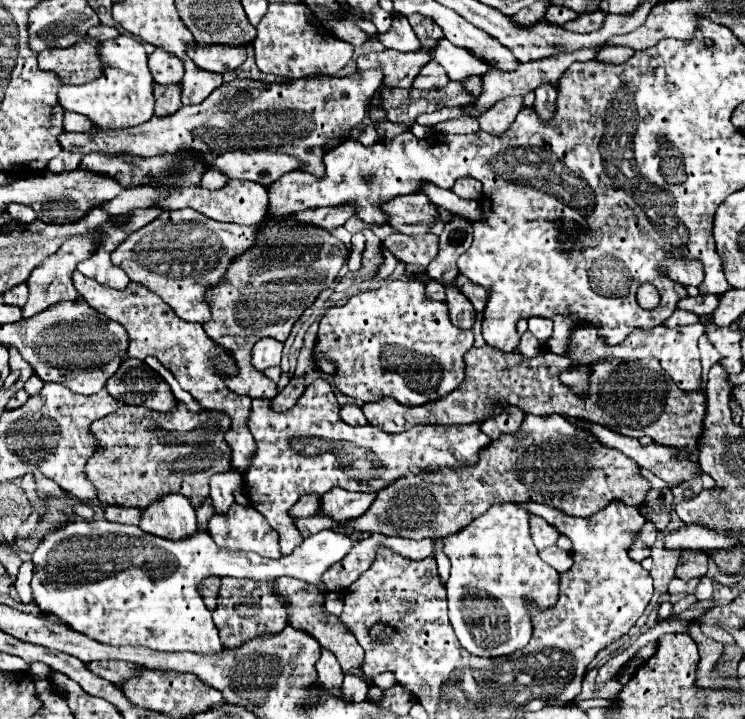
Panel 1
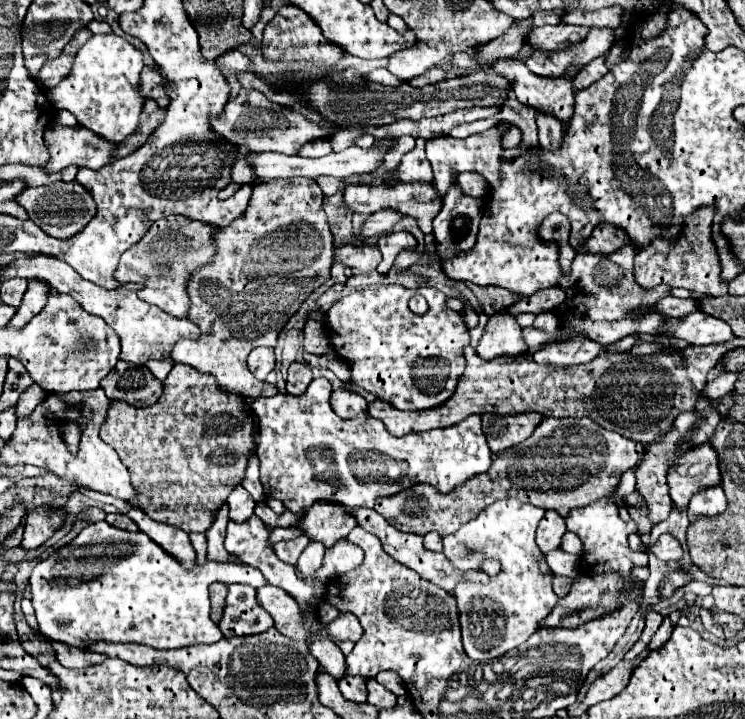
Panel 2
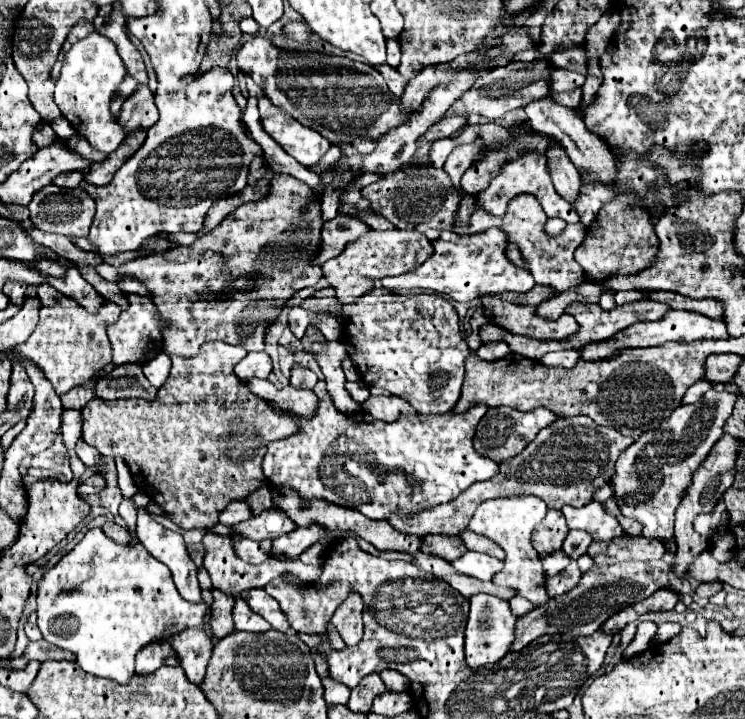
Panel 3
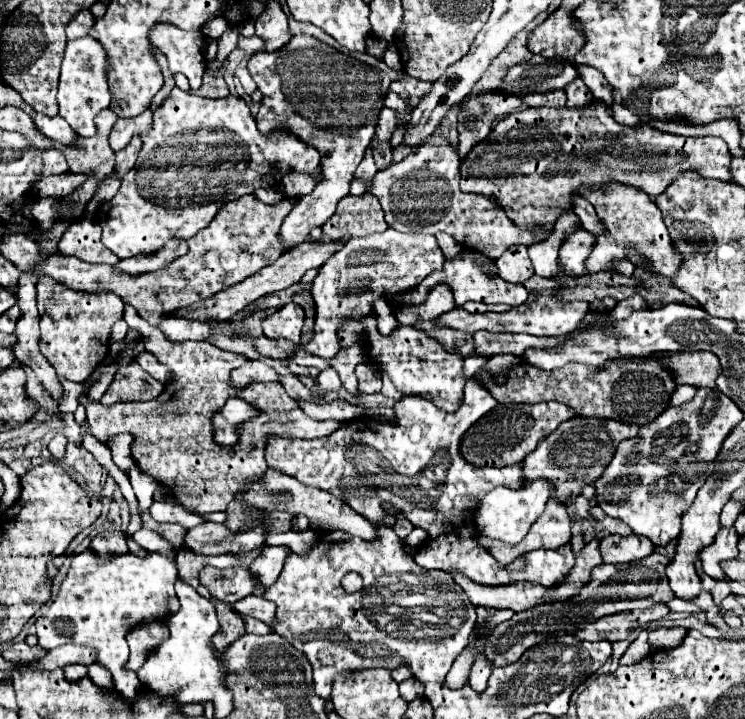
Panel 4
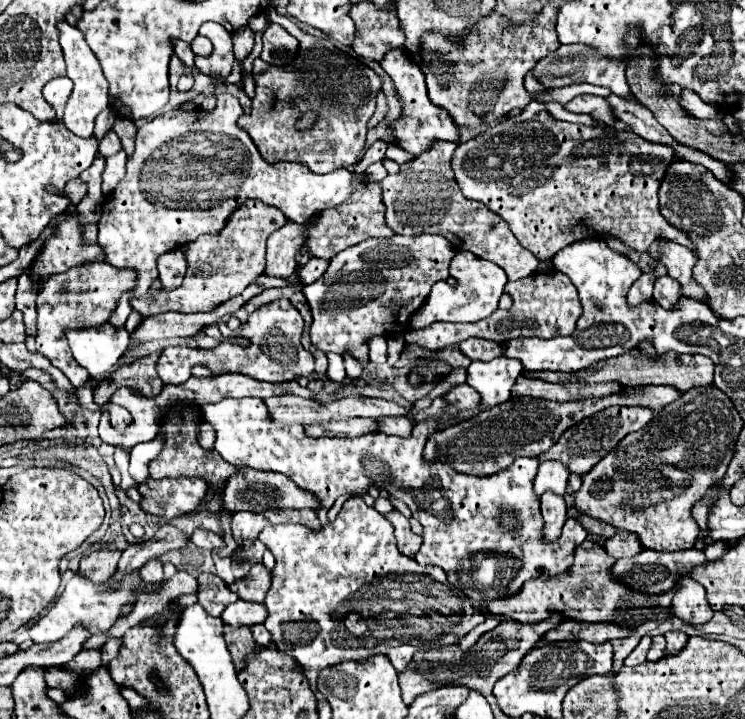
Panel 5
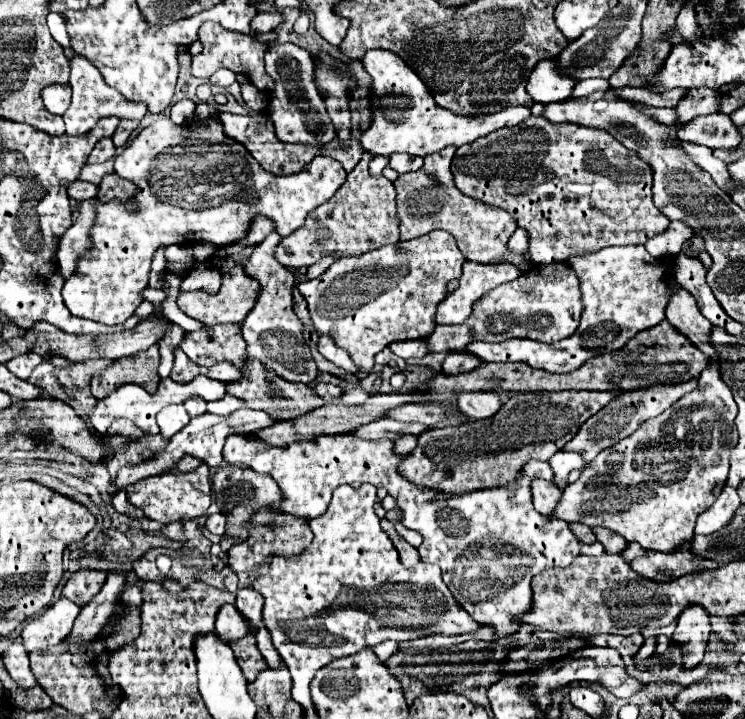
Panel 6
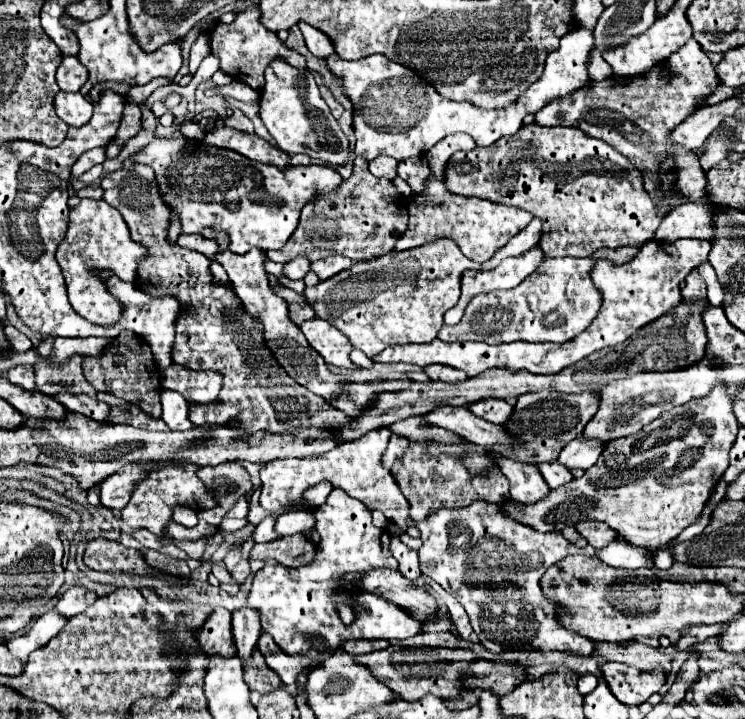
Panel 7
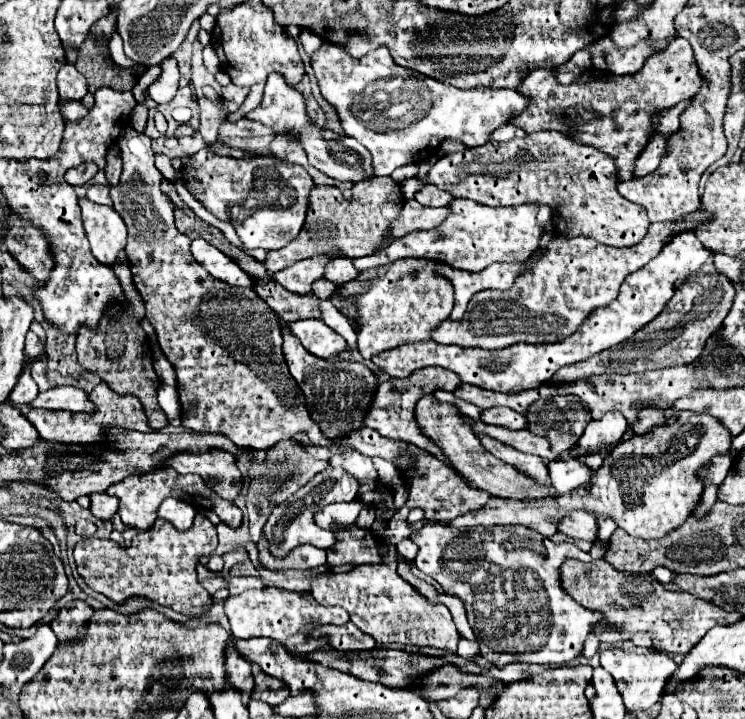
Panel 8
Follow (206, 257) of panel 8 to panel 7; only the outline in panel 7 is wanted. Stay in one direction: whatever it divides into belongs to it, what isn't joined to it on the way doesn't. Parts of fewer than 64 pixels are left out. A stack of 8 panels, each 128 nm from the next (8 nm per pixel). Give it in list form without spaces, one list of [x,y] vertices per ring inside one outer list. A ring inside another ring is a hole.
[[[182,234],[178,238],[178,244],[182,248],[190,248],[190,250],[196,250],[204,256],[208,256],[208,260],[214,260],[218,264],[222,264],[222,268],[226,270],[228,274],[228,282],[230,286],[234,288],[234,292],[242,298],[246,310],[254,316],[258,316],[262,322],[264,322],[264,336],[266,336],[266,344],[268,348],[274,352],[276,360],[280,362],[280,366],[304,388],[308,388],[310,392],[314,392],[316,396],[322,396],[328,404],[334,400],[334,398],[340,398],[346,390],[344,390],[344,384],[352,382],[350,380],[350,374],[346,370],[342,370],[342,376],[334,374],[332,370],[328,370],[326,362],[322,360],[322,356],[318,352],[314,352],[314,348],[310,348],[310,344],[306,342],[306,338],[302,336],[300,328],[288,318],[288,306],[286,302],[276,296],[276,292],[272,290],[272,286],[268,284],[268,278],[266,278],[266,270],[264,270],[264,256],[260,254],[260,250],[252,250],[244,256],[238,256],[230,250],[220,250],[218,248],[218,242],[216,240],[208,240],[200,234]]]

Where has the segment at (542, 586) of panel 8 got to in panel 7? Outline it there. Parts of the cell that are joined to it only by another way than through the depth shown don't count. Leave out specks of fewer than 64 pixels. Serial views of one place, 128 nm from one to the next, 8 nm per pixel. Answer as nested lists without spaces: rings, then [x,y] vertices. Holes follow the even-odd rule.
[[[380,428],[380,430],[368,432],[366,436],[362,436],[356,442],[346,442],[346,444],[342,444],[342,446],[338,446],[338,448],[334,448],[322,456],[278,459],[266,462],[260,470],[260,476],[262,476],[260,504],[262,504],[262,508],[274,516],[284,514],[284,512],[292,512],[292,510],[308,510],[304,506],[302,492],[312,488],[320,480],[330,480],[336,488],[342,488],[344,492],[348,492],[348,496],[362,500],[362,504],[366,504],[366,508],[380,510],[390,522],[394,522],[402,528],[410,528],[412,526],[412,518],[408,516],[410,504],[402,496],[392,474],[388,470],[384,470],[380,464],[382,452],[388,446],[388,440],[390,440],[390,430]],[[476,500],[460,510],[436,510],[426,520],[414,522],[414,526],[422,540],[418,550],[422,574],[430,576],[442,588],[452,590],[456,598],[460,598],[478,636],[498,638],[504,634],[508,636],[510,646],[526,644],[534,646],[534,650],[560,650],[582,658],[592,654],[592,640],[562,628],[562,622],[558,620],[560,604],[546,600],[538,584],[538,578],[546,568],[568,554],[582,552],[560,532],[538,534],[536,530],[504,516],[500,504],[488,504],[484,500]],[[516,612],[520,612],[520,616],[514,616]]]

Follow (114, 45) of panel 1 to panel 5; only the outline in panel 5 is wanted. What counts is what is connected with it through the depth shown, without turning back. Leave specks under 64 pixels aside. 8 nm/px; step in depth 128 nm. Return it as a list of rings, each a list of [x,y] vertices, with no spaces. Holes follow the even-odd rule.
[[[60,20],[58,22],[58,30],[60,30],[60,46],[62,46],[62,52],[64,52],[66,66],[68,66],[68,78],[74,82],[74,90],[72,90],[72,96],[70,96],[70,100],[66,104],[62,122],[64,122],[64,126],[72,134],[76,134],[80,138],[90,138],[92,136],[92,130],[94,130],[96,116],[102,112],[102,108],[108,108],[110,106],[108,80],[104,78],[102,68],[98,64],[98,58],[94,56],[94,52],[86,44],[82,32],[78,28],[70,26],[66,20]]]

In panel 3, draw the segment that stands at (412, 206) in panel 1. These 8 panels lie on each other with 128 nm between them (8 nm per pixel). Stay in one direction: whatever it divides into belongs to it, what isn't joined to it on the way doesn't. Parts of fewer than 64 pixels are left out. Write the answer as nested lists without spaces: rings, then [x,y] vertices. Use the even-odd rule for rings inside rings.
[[[336,216],[334,220],[326,222],[322,226],[322,242],[320,242],[320,252],[314,258],[314,264],[324,264],[326,260],[338,256],[342,252],[342,248],[348,242],[354,242],[358,236],[366,234],[366,230],[370,230],[364,222],[360,224],[356,218],[350,216]]]

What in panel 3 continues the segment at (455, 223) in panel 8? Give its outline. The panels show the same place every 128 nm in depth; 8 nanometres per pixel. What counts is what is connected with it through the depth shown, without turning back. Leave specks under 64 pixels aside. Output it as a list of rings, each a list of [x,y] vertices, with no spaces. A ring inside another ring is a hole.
[[[422,166],[422,168],[400,168],[398,172],[384,174],[382,180],[366,186],[362,190],[364,198],[370,202],[370,206],[378,212],[382,212],[384,218],[388,218],[398,230],[418,230],[426,232],[430,228],[436,230],[452,230],[454,232],[454,212],[458,212],[458,188],[450,184],[450,176],[444,170]],[[532,194],[514,196],[514,200],[510,200],[510,206],[506,208],[504,216],[494,216],[494,214],[486,212],[478,204],[478,198],[476,198],[474,216],[470,216],[468,230],[460,230],[460,234],[472,236],[472,234],[484,232],[486,228],[492,228],[492,226],[502,228],[502,232],[506,232],[508,242],[514,242],[514,244],[520,246],[520,252],[524,254],[526,262],[530,264],[530,274],[534,276],[536,284],[552,286],[558,292],[564,292],[564,290],[570,290],[570,288],[584,282],[584,272],[582,272],[582,266],[574,260],[574,250],[586,238],[586,228],[582,228],[582,224],[568,224],[558,236],[550,236],[544,230],[546,220],[548,220],[548,216],[544,214],[542,206],[538,204],[536,196],[532,196]]]

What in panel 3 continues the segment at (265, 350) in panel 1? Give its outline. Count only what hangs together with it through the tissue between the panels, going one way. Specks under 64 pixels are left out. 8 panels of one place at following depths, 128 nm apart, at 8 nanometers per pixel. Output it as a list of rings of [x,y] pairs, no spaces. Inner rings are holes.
[[[250,352],[234,366],[234,372],[244,382],[250,378],[268,378],[268,374],[272,372],[270,356],[266,352]]]

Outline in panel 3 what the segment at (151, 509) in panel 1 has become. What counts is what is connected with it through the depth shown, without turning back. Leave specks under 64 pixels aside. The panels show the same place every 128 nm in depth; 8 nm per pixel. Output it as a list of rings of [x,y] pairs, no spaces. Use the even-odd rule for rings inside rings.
[[[142,506],[138,508],[136,532],[138,532],[140,544],[170,568],[180,596],[188,602],[202,600],[198,580],[196,580],[196,566],[188,556],[182,534],[162,528],[154,518],[148,516],[146,508]]]

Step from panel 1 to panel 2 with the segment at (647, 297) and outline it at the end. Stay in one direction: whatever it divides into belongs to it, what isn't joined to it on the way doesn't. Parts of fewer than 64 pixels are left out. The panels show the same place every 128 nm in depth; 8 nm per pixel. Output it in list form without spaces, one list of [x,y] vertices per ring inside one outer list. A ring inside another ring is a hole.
[[[698,208],[698,212],[686,216],[686,224],[682,224],[682,236],[678,236],[678,240],[662,240],[662,236],[658,236],[658,240],[652,240],[646,250],[638,252],[638,256],[634,258],[638,284],[646,290],[666,284],[670,288],[686,288],[710,296],[724,296],[728,292],[728,284],[720,276],[722,266],[710,232],[712,220],[714,208]]]

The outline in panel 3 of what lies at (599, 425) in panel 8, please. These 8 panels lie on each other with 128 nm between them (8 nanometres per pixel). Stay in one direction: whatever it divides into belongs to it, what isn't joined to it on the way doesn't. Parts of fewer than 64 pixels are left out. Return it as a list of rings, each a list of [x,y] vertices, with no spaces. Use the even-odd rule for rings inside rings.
[[[508,496],[508,498],[492,498],[482,502],[468,528],[472,532],[478,532],[490,540],[494,540],[496,544],[500,544],[506,552],[506,560],[504,560],[504,568],[496,574],[494,582],[498,586],[512,586],[516,590],[520,590],[518,594],[536,602],[538,606],[544,606],[548,602],[548,594],[546,594],[546,578],[542,574],[542,562],[538,552],[532,548],[530,544],[530,532],[534,530],[534,526],[546,516],[548,506],[544,504],[544,500],[536,498],[536,496]]]

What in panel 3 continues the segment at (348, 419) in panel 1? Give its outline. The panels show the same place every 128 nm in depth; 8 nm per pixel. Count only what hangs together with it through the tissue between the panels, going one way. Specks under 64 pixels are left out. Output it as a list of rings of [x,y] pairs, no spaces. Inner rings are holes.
[[[326,342],[326,344],[312,344],[310,352],[314,354],[324,380],[328,384],[328,392],[332,396],[334,406],[344,414],[356,414],[360,412],[360,404],[350,398],[350,394],[344,388],[344,372],[342,372],[342,360],[346,358],[346,348],[342,348],[340,342]]]

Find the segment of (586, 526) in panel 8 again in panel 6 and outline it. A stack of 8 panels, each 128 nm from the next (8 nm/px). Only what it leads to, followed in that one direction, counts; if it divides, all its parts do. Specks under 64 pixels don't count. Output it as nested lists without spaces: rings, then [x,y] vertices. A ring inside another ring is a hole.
[[[592,528],[592,532],[596,534],[596,540],[604,546],[606,554],[620,554],[626,548],[626,540],[616,532],[610,532],[608,528]]]

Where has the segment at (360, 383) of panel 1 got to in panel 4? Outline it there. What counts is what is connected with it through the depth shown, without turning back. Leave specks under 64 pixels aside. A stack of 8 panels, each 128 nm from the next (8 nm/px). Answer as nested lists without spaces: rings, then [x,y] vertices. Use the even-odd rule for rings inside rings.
[[[376,314],[362,318],[362,324],[366,326],[366,344],[370,346],[368,358],[374,362],[376,368],[390,374],[394,386],[406,394],[406,396],[422,396],[430,400],[434,406],[456,412],[464,400],[464,376],[462,376],[462,362],[464,358],[460,354],[444,352],[444,348],[428,338],[424,332],[418,332],[414,328],[398,326],[394,334],[382,336],[376,330]]]

